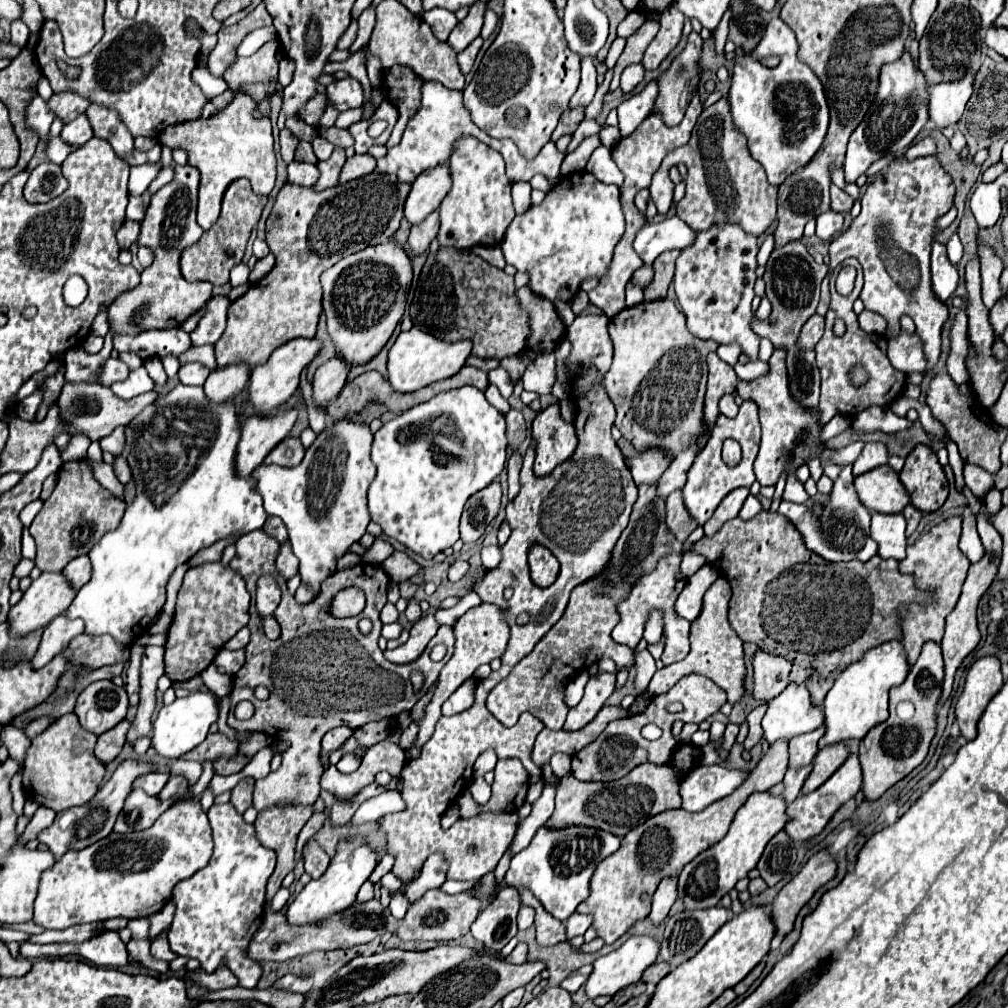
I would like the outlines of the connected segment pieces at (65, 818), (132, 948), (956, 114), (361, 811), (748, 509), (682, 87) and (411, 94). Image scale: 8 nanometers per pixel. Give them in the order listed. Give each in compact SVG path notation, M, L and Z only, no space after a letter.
M125 759L117 767L117 771L113 773L113 777L97 791L97 795L89 803L85 803L81 807L71 807L71 811L59 813L57 819L53 821L53 825L47 827L47 829L43 829L37 839L49 847L49 851L55 855L55 859L61 859L69 849L79 851L79 849L83 849L83 847L87 847L87 845L91 845L91 843L107 837L113 831L115 817L121 811L125 797L131 791L131 783L135 781L135 777L139 777L143 773L149 773L149 771L153 771L153 765L147 759Z
M131 939L127 943L127 949L129 949L129 957L133 961L139 961L143 967L159 971L160 974L169 973L169 963L167 961L159 961L159 959L151 957L149 941L135 941L135 939Z
M967 75L961 81L953 83L939 83L929 89L929 121L933 123L935 131L941 131L945 127L955 125L963 111L965 105L971 97L971 77Z
M383 791L381 795L363 801L359 805L359 809L355 811L355 815L351 817L349 825L361 825L367 821L377 821L389 813L403 811L403 809L405 809L405 803L403 803L399 791Z
M749 495L749 497L745 499L743 509L739 511L739 517L741 517L741 519L753 519L761 509L763 509L763 507L761 507L761 501L759 501L755 495Z
M693 31L689 35L685 51L677 55L671 67L659 77L659 97L653 111L659 111L663 115L663 121L671 127L683 119L691 93L695 87L699 87L697 59L701 53L701 45L701 35Z
M391 67L391 71L383 71L383 89L385 97L399 109L399 119L397 125L387 141L387 149L395 147L405 131L407 121L419 111L421 103L421 89L423 89L423 79L415 75L409 67Z

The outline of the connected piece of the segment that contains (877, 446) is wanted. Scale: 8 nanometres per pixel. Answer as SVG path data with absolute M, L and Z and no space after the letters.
M877 441L877 443L867 443L863 453L859 455L859 459L853 463L853 475L861 475L865 471L871 471L873 467L885 465L889 461L889 451L887 445Z

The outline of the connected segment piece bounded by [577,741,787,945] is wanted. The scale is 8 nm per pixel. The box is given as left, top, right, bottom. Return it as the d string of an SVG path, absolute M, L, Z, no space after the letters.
M777 741L769 747L767 755L761 757L759 765L751 771L745 783L737 787L731 795L715 801L713 805L709 805L699 813L671 809L631 829L621 839L621 847L597 865L591 877L591 893L583 903L579 903L577 913L593 915L591 927L597 931L597 935L607 945L615 943L633 923L649 915L655 887L665 877L677 877L689 861L693 861L701 851L711 847L711 843L717 843L727 833L733 815L747 801L747 797L757 791L769 791L773 785L781 783L785 771L787 771L787 741Z

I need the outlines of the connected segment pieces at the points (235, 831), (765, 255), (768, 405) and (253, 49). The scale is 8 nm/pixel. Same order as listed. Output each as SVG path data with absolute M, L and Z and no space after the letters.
M231 803L213 805L209 809L209 823L215 841L213 857L207 867L175 885L173 901L177 903L177 911L169 931L169 945L177 955L199 959L201 969L207 973L225 961L237 975L239 985L253 989L261 977L261 965L251 961L245 951L261 925L265 885L275 869L277 855L259 843L253 825L245 823Z
M767 235L767 239L761 243L759 253L757 253L757 261L759 261L759 265L765 265L765 263L767 263L767 259L769 259L769 255L771 255L771 251L773 251L773 237L771 237L771 235Z
M775 349L769 359L769 373L755 379L755 381L741 381L737 385L737 393L743 399L753 399L759 405L759 419L763 427L761 437L761 449L755 459L755 475L761 485L775 485L779 477L785 473L785 469L795 471L799 465L803 465L807 459L817 455L825 443L819 441L823 425L819 423L819 409L807 411L807 407L799 407L795 399L791 399L789 391L789 379L785 359L787 349Z
M271 25L271 27L255 29L255 31L251 31L251 33L243 39L243 43L241 43L239 49L237 49L237 55L239 55L239 57L249 57L249 55L257 53L257 51L259 51L265 43L269 43L271 39L277 39L273 25Z

